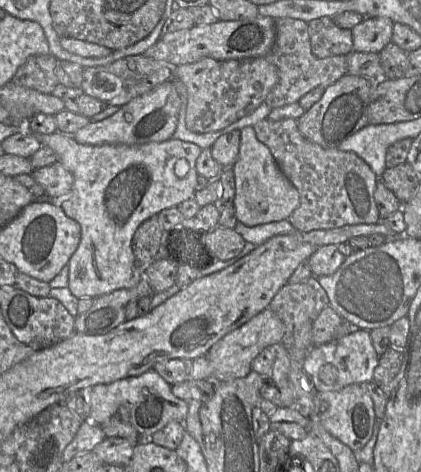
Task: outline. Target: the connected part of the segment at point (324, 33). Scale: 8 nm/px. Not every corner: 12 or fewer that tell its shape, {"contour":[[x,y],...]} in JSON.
{"contour":[[331,17],[308,23],[311,51],[323,59],[353,51],[351,29]]}

